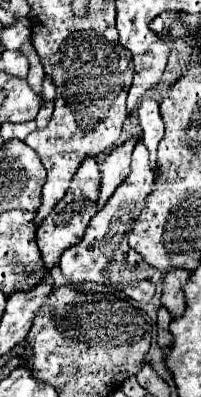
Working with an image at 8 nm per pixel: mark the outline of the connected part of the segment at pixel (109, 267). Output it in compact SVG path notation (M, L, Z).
M138 142L134 148L134 154L132 154L130 176L118 186L118 190L112 194L112 198L106 202L106 206L102 210L98 210L96 216L90 220L90 226L88 226L82 242L68 248L60 258L62 274L70 282L100 282L100 284L108 284L116 290L122 290L126 296L130 296L136 302L152 300L156 284L162 278L162 272L154 270L128 244L128 232L132 230L134 220L138 218L138 214L152 190L154 190L154 172L148 162L148 150L142 142Z

